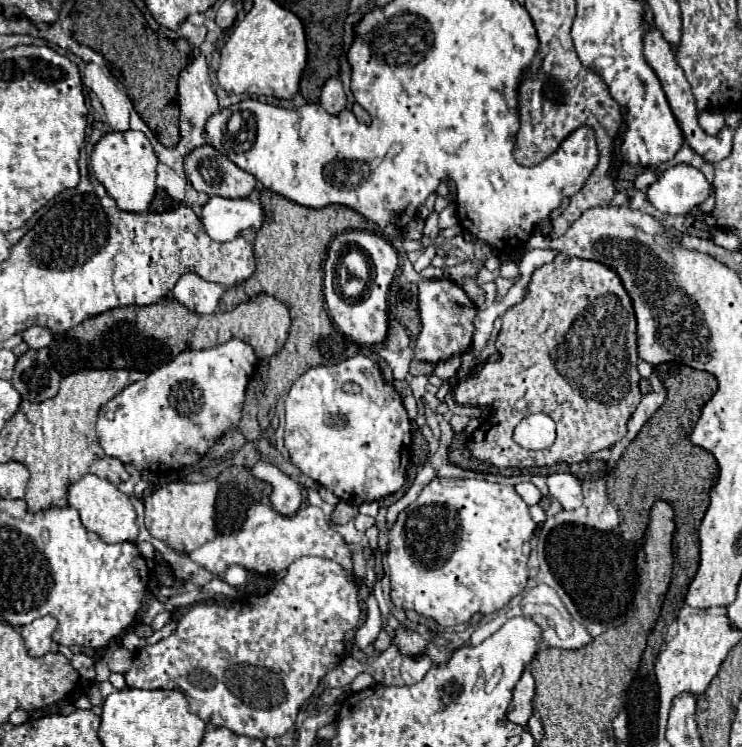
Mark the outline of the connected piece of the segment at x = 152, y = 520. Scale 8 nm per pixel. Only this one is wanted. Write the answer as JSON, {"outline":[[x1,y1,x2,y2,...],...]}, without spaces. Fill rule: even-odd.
{"outline":[[217,481,169,483,157,489,145,501,145,527,149,529,151,537,161,539,181,555,189,555,197,547,213,541,217,537,217,527,215,527,217,489,219,489]]}

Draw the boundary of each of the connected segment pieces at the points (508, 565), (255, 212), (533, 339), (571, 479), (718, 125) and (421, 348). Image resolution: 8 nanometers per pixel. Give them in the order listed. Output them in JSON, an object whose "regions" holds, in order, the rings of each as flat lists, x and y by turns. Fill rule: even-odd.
{"regions":[[[435,477,433,481,429,481,423,491,419,493,417,501,411,503,407,509,403,509,389,533,389,551,387,551,387,563,391,569,391,599,395,603,395,607,401,607,405,611,413,609,425,617,435,619,439,625,443,627,453,627,459,623,465,623,471,619,471,615,475,613,495,613,499,609,503,609,515,595,519,595,525,585,527,585,527,559,531,553,531,537,535,531,537,523,531,519,529,515,529,507,525,505,525,501,515,493,513,485,501,485,501,483,489,483,485,479,439,479]],[[211,197,203,207,201,221,213,241,225,243,243,233,255,233,263,225,263,209,257,201]],[[559,253,555,257,553,263,549,265,543,265,541,269,535,269,535,273,531,275,531,281,529,281,529,289,523,297,521,303,509,307,505,313,503,313,503,327,497,335,497,341,495,341,495,347,497,351,501,353,501,359,495,361,495,363,489,363,489,365,481,365,477,367,471,375,467,375,465,379,461,379,455,389,453,389,453,397,457,403,461,405,477,405,477,407,491,407,495,409,493,417,491,417,491,423,485,423,481,425,475,433,473,433,473,441,467,443,467,447,471,449,473,457,481,459,481,461,487,461,495,467,535,467,535,465,555,465,555,463,581,463,585,459,589,459,593,453,605,449,605,447,611,447,615,445,625,433,627,433,627,419,631,417,631,413,635,411,635,407,639,405,641,401,641,393,639,393,639,373,637,373,637,335,635,335,635,313,633,313,633,307,631,307,631,299,629,295,625,293,619,277,615,271,607,269,605,265,597,263,597,261,587,261,587,259,575,259,575,257,569,257,569,255,563,255],[533,413,545,413,549,415,555,425,557,425,557,439,555,443,551,445,551,449,543,449,543,451,525,451,523,447,519,447,515,441,513,441,513,431,515,427,521,423,521,419,525,419,527,415,533,415]],[[553,473,547,477,549,495,555,497,563,509,573,511,581,507,583,503,583,491,581,491,581,479,571,473]],[[701,111,699,113,699,125,703,127,705,133,717,135,723,129,723,125,725,125,723,113,721,111]],[[423,279,418,285,418,292,421,332,415,345,415,359,439,363,451,355,463,353,473,339,473,317,477,313,477,307,453,281]]]}

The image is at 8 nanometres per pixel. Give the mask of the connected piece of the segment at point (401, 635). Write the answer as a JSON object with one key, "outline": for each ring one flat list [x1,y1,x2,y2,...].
{"outline":[[397,629,391,641,407,657,421,657,427,649,425,637,421,637,415,631,409,631,409,629]]}

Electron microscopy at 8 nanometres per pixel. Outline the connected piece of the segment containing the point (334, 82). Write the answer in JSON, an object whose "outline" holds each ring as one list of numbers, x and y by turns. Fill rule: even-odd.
{"outline":[[329,77,321,89,321,97,319,97,319,103,321,107,331,113,331,115,337,115,339,111,345,109,345,103,347,103,347,97,345,97,345,91,341,87,341,81,337,77]]}

